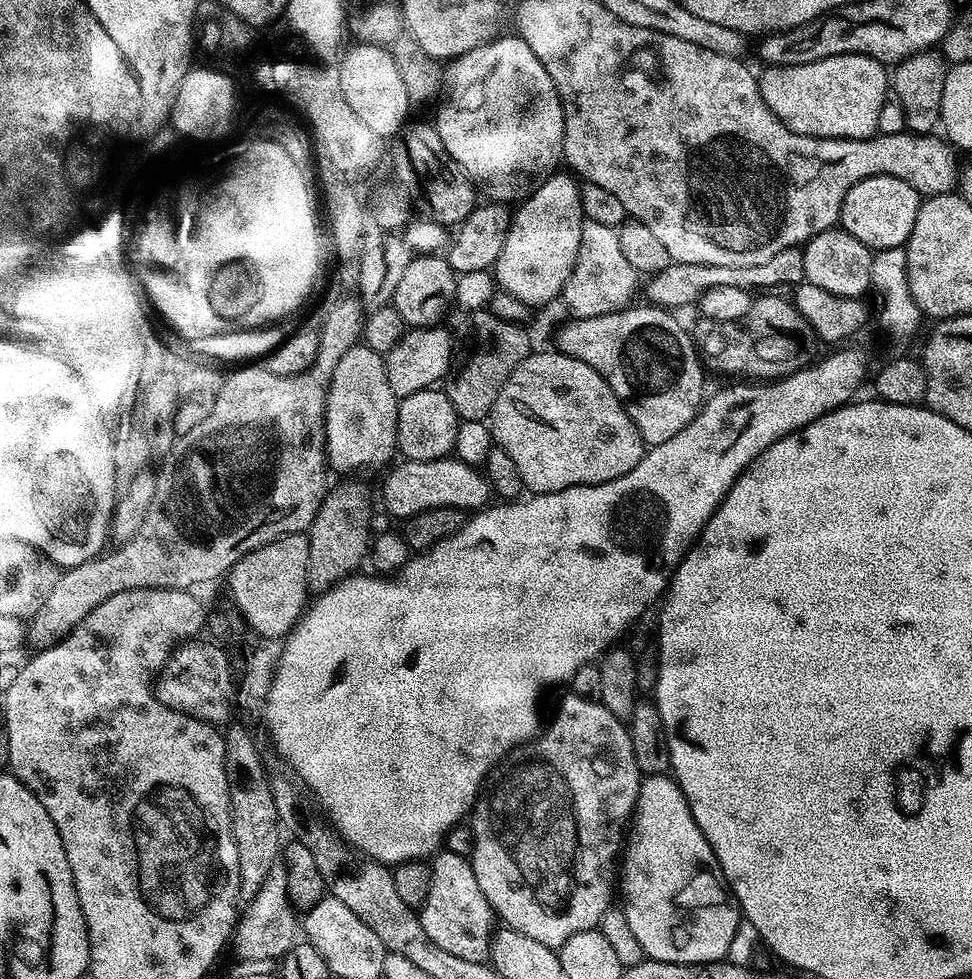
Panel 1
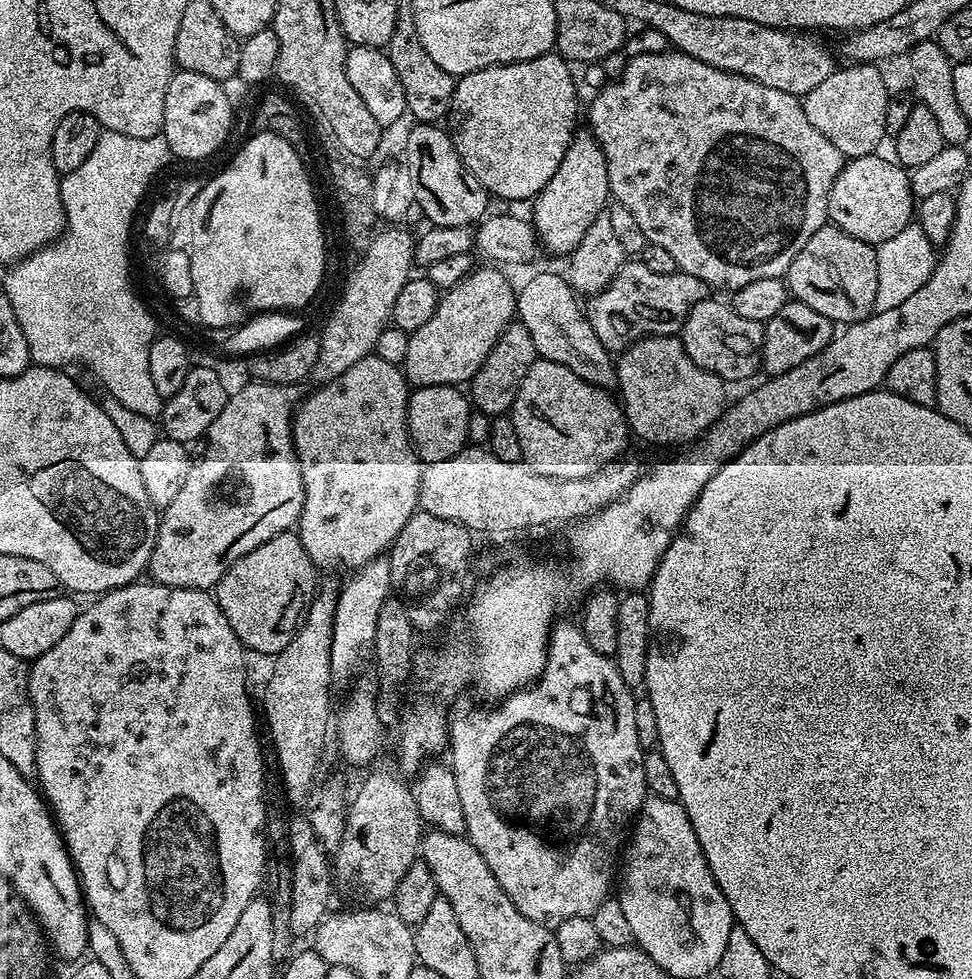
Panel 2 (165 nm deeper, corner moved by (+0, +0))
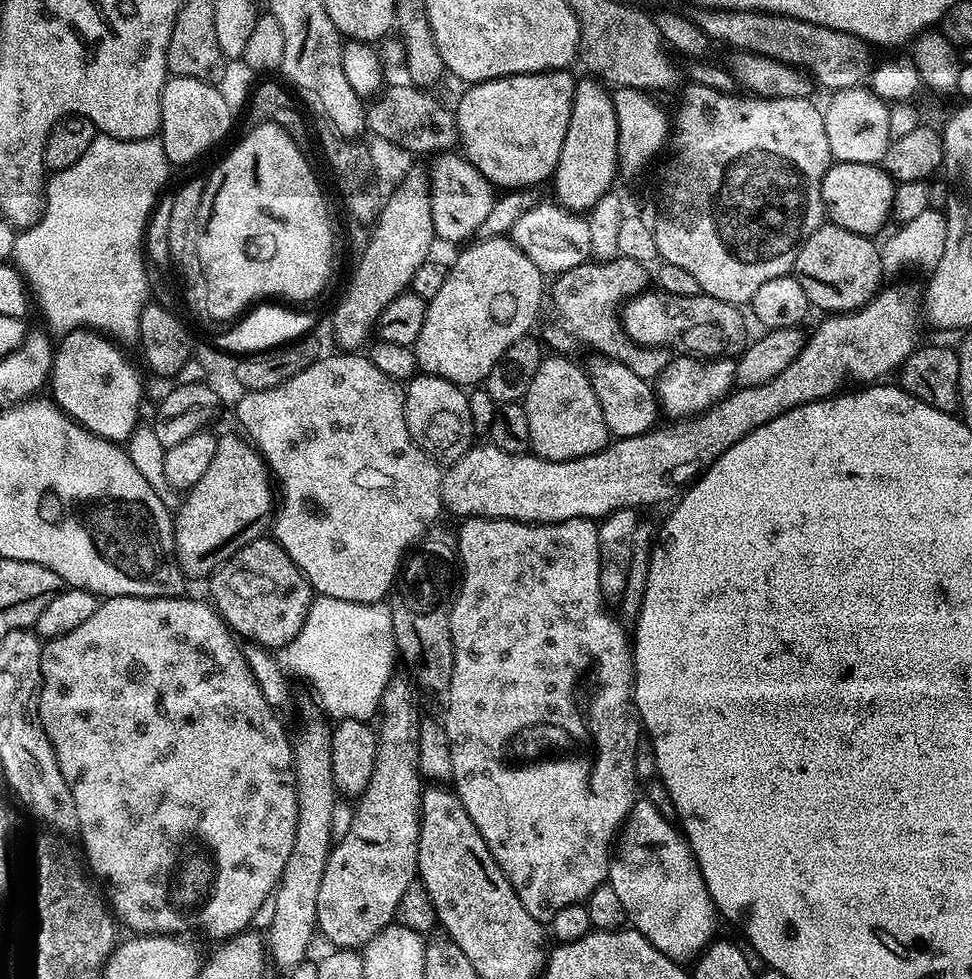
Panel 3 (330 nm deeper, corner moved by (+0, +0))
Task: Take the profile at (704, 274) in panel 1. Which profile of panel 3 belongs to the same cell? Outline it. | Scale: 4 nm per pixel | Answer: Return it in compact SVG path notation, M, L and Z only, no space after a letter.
M621 255L614 260L585 262L555 277L556 285L550 288L550 304L552 300L569 333L596 332L596 328L600 328L600 320L612 320L608 312L620 312L625 301L645 291L647 284L644 283L648 276L650 280L648 272L645 265L630 262L630 258Z

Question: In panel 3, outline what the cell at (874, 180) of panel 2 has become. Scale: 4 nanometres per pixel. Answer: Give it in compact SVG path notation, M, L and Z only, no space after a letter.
M836 162L826 170L820 193L825 217L831 223L872 238L884 223L889 223L896 184L880 164Z

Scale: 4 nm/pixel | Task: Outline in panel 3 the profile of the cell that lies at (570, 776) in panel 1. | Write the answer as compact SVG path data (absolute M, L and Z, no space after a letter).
M470 516L463 521L460 528L460 540L458 539L458 564L462 569L462 579L458 584L456 601L452 607L452 616L450 617L450 626L452 627L452 653L454 654L454 666L452 667L452 681L450 690L446 694L448 700L448 709L442 715L442 723L446 734L450 738L450 762L452 763L451 783L454 785L454 791L459 796L460 801L470 814L470 818L482 834L486 846L490 846L490 854L502 866L506 878L514 886L522 906L530 910L530 914L535 920L541 922L551 922L554 914L562 910L562 906L570 906L587 901L591 892L599 884L605 883L608 879L608 865L610 863L610 853L614 848L614 841L621 831L622 825L628 819L628 813L631 812L633 804L638 799L636 785L638 779L635 774L635 752L642 739L642 725L640 717L636 711L636 673L634 671L634 648L630 643L630 636L624 633L624 628L608 613L608 608L604 605L606 593L604 587L600 584L600 529L591 519L577 518L574 520L561 520L559 524L541 524L539 522L525 522L523 520L499 520L493 516Z

